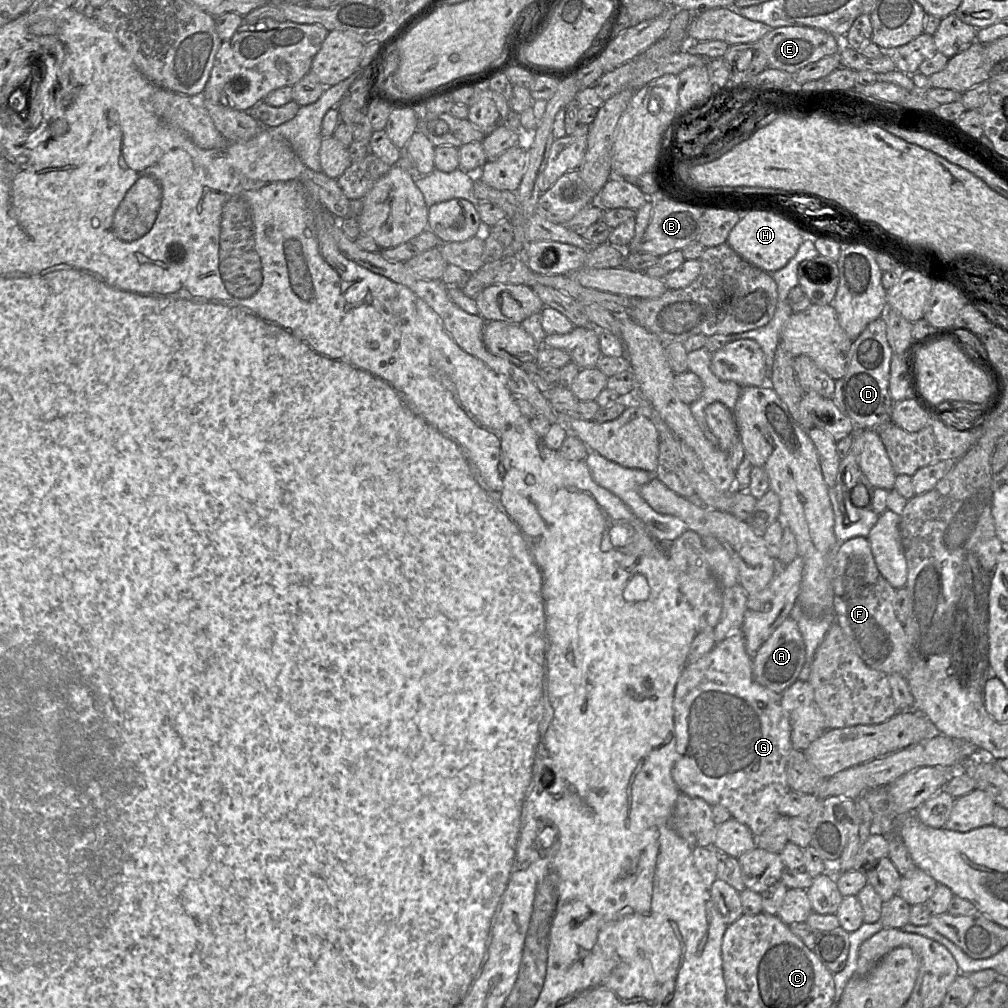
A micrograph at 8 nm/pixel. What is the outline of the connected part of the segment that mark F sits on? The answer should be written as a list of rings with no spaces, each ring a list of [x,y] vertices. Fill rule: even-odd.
[[[855,537],[839,544],[834,571],[835,622],[866,665],[886,675],[897,673],[905,678],[911,661],[904,627],[894,609],[895,596],[896,589],[876,566],[867,538]]]

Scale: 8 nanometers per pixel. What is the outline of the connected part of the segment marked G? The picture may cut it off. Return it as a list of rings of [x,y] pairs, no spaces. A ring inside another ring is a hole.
[[[741,630],[732,632],[723,641],[698,660],[689,661],[682,670],[674,691],[674,729],[676,733],[677,759],[672,769],[673,780],[680,792],[691,797],[705,800],[709,805],[722,805],[737,821],[746,825],[753,836],[760,835],[780,816],[779,803],[791,790],[787,781],[787,762],[794,747],[791,741],[791,725],[788,713],[783,705],[782,696],[760,684],[753,678],[752,656],[745,647],[745,638]]]

